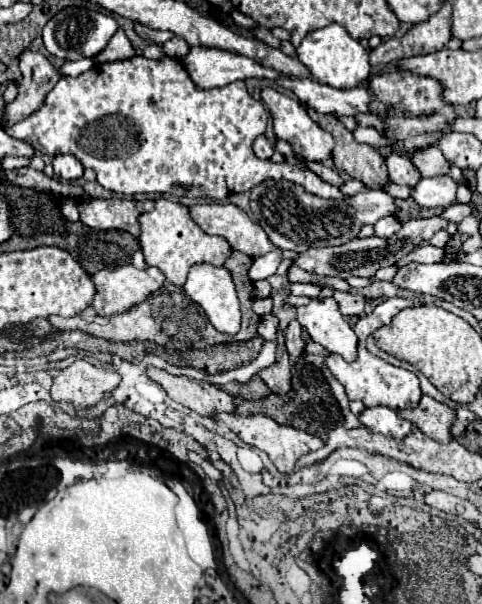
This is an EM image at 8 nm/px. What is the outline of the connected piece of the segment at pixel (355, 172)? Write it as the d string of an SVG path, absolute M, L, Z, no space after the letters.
M321 114L319 124L329 128L337 142L333 150L333 162L337 170L347 172L353 180L361 180L367 188L383 190L389 184L385 160L373 146L357 144L353 134L337 120L337 116Z

